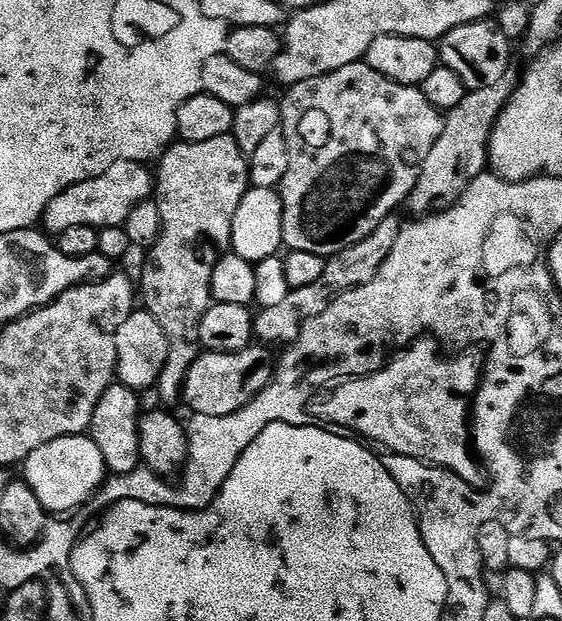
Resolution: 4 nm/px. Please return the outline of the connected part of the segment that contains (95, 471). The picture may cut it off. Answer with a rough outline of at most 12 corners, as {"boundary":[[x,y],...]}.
{"boundary":[[88,435],[31,451],[25,484],[46,513],[73,515],[107,480]]}

